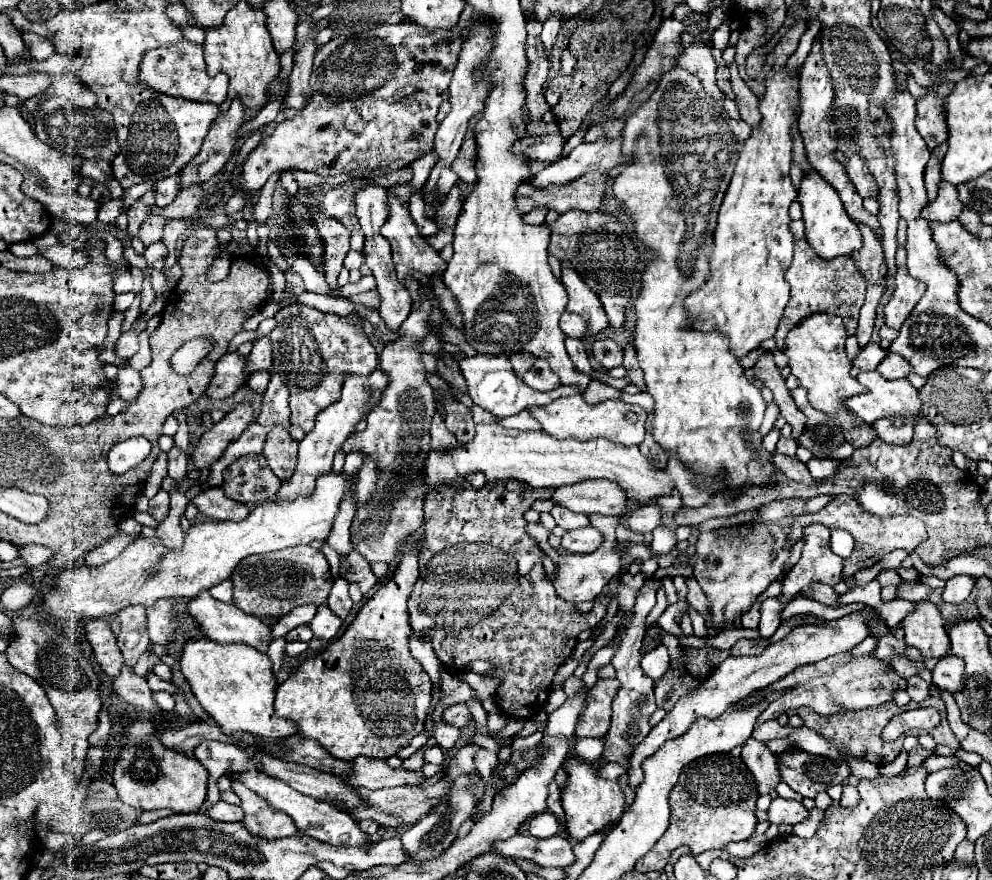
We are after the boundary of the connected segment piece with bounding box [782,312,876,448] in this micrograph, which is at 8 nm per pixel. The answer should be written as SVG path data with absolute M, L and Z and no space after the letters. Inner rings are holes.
M816 312L806 316L800 324L796 324L788 336L786 336L786 348L782 354L788 358L788 368L798 378L800 386L808 390L808 400L816 410L826 412L844 428L844 438L854 446L860 448L864 444L870 444L872 438L876 438L870 424L864 424L858 416L850 416L850 412L844 408L844 400L848 396L854 396L856 392L864 392L864 386L858 384L856 378L850 376L852 362L846 356L844 344L846 344L846 328L840 316L836 314L824 314Z

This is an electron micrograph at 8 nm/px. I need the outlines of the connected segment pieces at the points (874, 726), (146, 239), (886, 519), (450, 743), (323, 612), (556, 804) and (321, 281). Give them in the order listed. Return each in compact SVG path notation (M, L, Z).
M930 696L928 700L924 700L924 702L921 703L910 702L906 704L906 706L902 706L902 708L896 706L894 702L884 702L884 704L880 704L880 706L872 706L872 708L866 708L866 710L844 712L844 714L826 716L826 718L822 718L822 716L816 714L816 712L812 712L810 708L800 708L800 710L798 710L798 716L804 720L804 726L816 730L818 734L826 736L828 740L834 740L838 746L842 746L844 752L854 754L854 756L858 756L858 758L864 758L864 760L868 760L868 762L874 762L874 764L882 766L882 764L894 762L896 756L902 752L902 742L900 742L900 744L898 744L898 742L892 742L892 744L890 744L890 742L884 742L884 740L882 740L882 736L880 736L880 734L882 734L882 728L892 720L892 716L922 706L933 706L938 712L942 712L942 722L940 722L940 726L938 726L936 730L932 730L932 738L936 740L936 744L950 746L950 748L960 748L958 738L956 738L956 736L952 734L952 730L948 728L948 722L946 722L946 708L944 708L944 702L942 702L940 696Z
M148 216L148 218L142 222L138 236L140 236L140 240L142 240L144 246L150 246L150 244L162 240L164 222L166 222L164 216Z
M840 494L834 496L832 502L828 506L824 506L820 512L814 514L802 514L796 516L792 520L792 531L788 534L788 542L786 548L792 547L802 537L802 522L820 522L829 529L846 530L856 540L854 544L854 552L852 556L844 562L844 580L850 580L854 572L864 570L864 568L872 568L878 560L882 560L884 554L888 554L890 550L896 548L904 548L904 550L914 550L924 538L926 538L926 526L922 520L908 516L908 514L894 514L894 516L876 516L866 512L858 500L854 500L852 496Z
M440 720L440 722L436 722L432 726L432 736L436 738L436 742L438 742L438 746L442 750L452 750L456 746L458 738L460 738L460 728L456 728L456 726Z
M326 604L320 606L318 612L316 612L316 616L310 622L310 628L314 632L314 638L308 642L308 646L312 650L324 648L332 638L336 638L340 626L342 626L342 620L336 614L332 614L332 610Z
M556 782L548 784L548 810L558 818L558 822L562 824L562 836L568 838L568 832L564 828L564 812L562 812L562 804L560 804L560 788Z
M295 260L292 269L301 276L308 292L328 294L332 291L325 281L325 272L317 270L308 260Z

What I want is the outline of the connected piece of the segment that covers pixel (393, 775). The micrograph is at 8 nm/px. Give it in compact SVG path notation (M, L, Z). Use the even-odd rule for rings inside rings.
M358 756L350 762L352 774L340 776L346 784L364 786L370 790L386 788L386 786L406 786L406 784L422 784L426 778L422 770L408 772L406 768L390 768L384 760L368 760L366 756Z

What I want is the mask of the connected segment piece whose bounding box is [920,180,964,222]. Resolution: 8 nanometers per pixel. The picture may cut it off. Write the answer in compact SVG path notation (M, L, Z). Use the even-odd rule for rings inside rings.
M946 180L940 182L938 186L938 196L934 202L928 202L920 216L926 218L926 220L936 220L936 222L948 222L948 220L954 220L958 218L958 214L962 212L962 204L958 200L958 192L952 184L948 184Z

